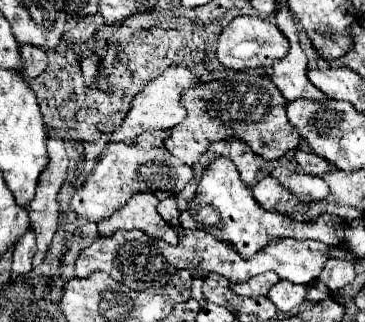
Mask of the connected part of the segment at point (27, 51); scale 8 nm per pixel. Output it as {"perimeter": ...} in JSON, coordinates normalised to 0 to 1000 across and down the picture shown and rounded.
{"perimeter":[[[58,143],[58,186],[63,186],[63,230],[74,242],[101,242],[134,199],[123,155],[101,143]]]}

